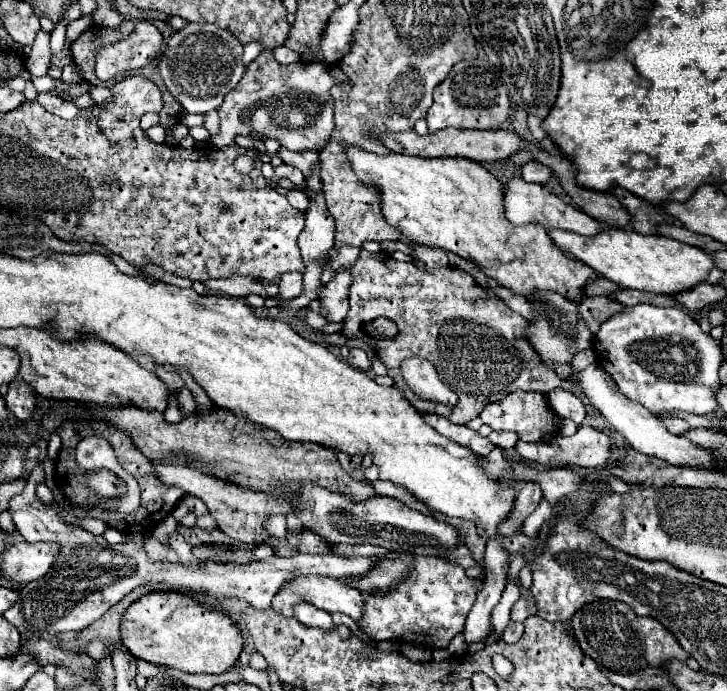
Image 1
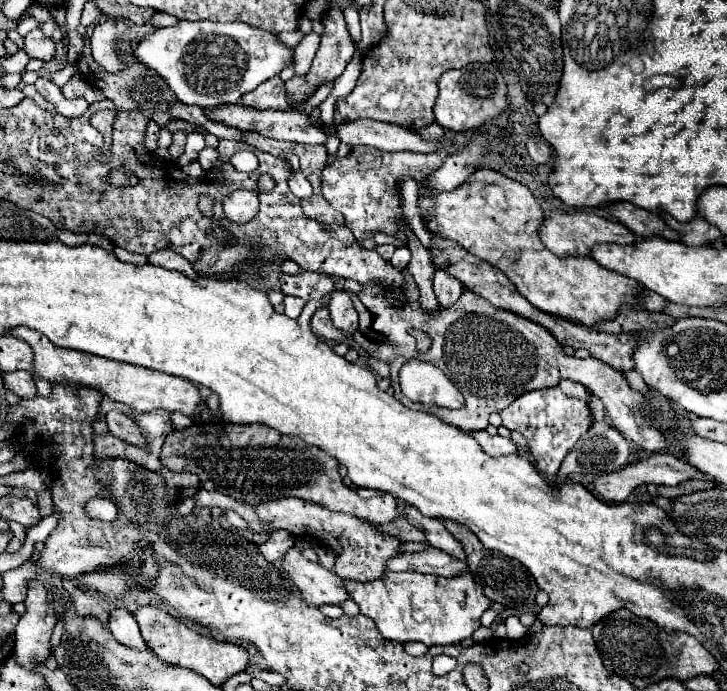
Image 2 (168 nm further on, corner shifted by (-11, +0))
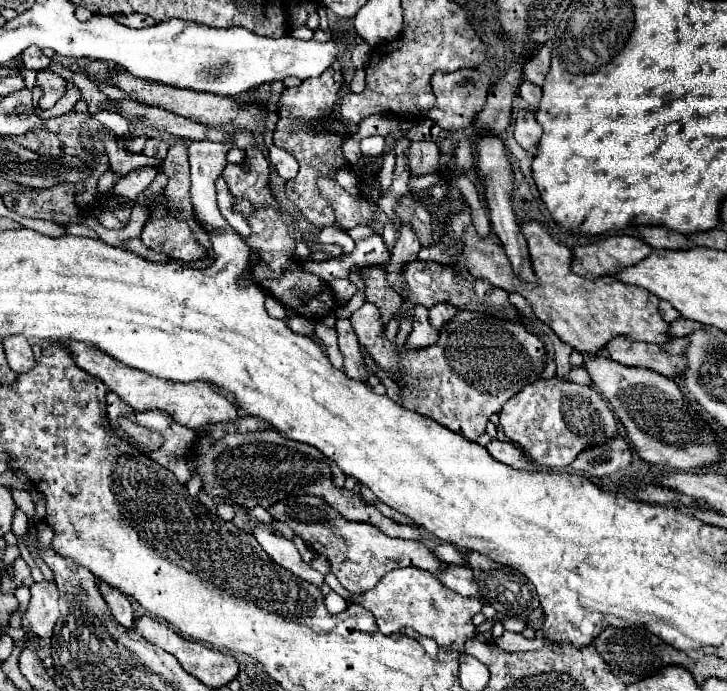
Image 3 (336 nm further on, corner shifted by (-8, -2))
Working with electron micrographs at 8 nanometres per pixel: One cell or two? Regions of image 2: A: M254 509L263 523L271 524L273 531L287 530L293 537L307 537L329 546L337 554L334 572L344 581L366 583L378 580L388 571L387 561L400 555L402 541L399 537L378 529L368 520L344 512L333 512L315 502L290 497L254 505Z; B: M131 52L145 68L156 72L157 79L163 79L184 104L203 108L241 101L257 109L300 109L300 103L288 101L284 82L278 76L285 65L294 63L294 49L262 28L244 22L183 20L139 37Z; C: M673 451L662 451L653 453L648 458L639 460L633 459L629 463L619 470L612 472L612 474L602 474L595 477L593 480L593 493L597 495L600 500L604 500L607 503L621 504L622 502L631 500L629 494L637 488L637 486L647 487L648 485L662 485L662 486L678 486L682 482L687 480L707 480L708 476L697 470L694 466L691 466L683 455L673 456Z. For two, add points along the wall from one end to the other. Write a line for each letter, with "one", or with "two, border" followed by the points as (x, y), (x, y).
A: one
B: two, border (277, 76), (273, 75), (263, 81), (253, 90), (248, 91), (240, 100)
C: one

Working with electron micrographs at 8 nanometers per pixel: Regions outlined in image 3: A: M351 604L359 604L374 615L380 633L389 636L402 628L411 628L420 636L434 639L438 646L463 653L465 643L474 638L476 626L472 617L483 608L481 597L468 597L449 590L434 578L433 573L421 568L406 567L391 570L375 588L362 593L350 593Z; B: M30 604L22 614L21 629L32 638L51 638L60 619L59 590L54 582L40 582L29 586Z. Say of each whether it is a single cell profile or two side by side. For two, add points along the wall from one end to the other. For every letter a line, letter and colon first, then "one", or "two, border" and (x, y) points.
A: one
B: one

